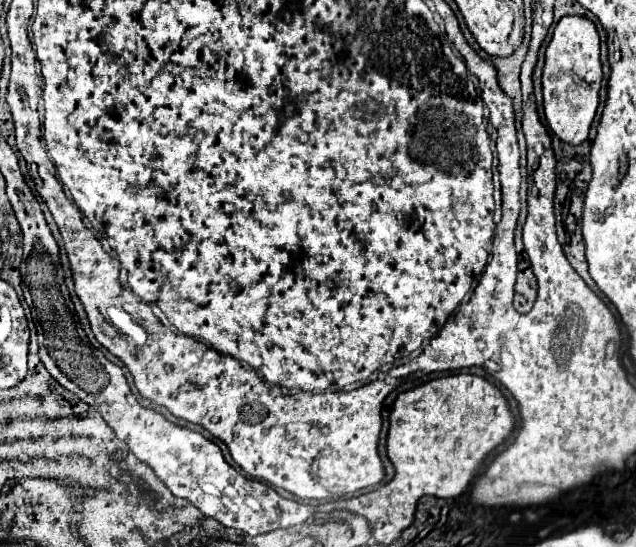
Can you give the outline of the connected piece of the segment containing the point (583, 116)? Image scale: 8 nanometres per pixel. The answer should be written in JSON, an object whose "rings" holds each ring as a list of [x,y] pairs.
{"rings":[[[562,16],[546,48],[544,64],[544,112],[548,126],[560,140],[582,144],[588,138],[598,108],[601,82],[600,38],[594,22],[584,16]]]}

